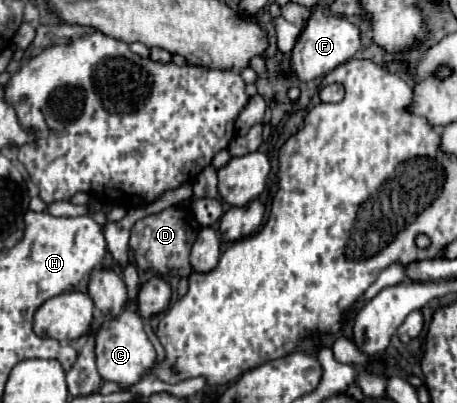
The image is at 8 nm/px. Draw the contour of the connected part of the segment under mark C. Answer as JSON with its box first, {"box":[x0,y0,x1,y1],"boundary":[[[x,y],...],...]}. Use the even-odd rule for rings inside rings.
{"box":[96,307,156,387],"boundary":[[[134,307],[124,309],[118,317],[108,319],[102,329],[96,335],[96,359],[98,359],[98,371],[104,381],[118,383],[120,387],[136,385],[142,381],[146,373],[152,371],[156,363],[156,351],[144,333],[144,321],[136,315]]]}

